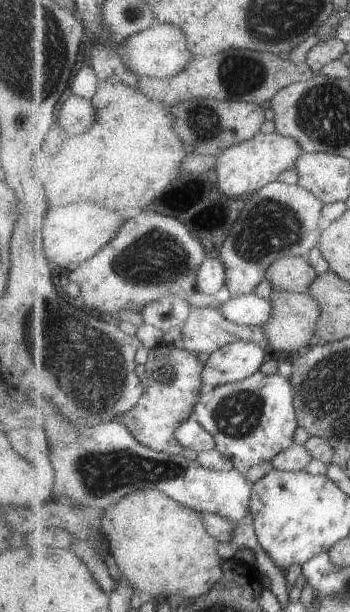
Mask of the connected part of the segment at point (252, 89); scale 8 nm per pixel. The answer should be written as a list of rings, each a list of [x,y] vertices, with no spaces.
[[[227,49],[206,56],[193,56],[189,66],[171,77],[171,86],[187,96],[207,96],[207,99],[222,101],[247,101],[255,104],[272,102],[286,86],[296,82],[305,82],[314,76],[309,63],[293,62],[278,54],[259,52],[249,49]]]

